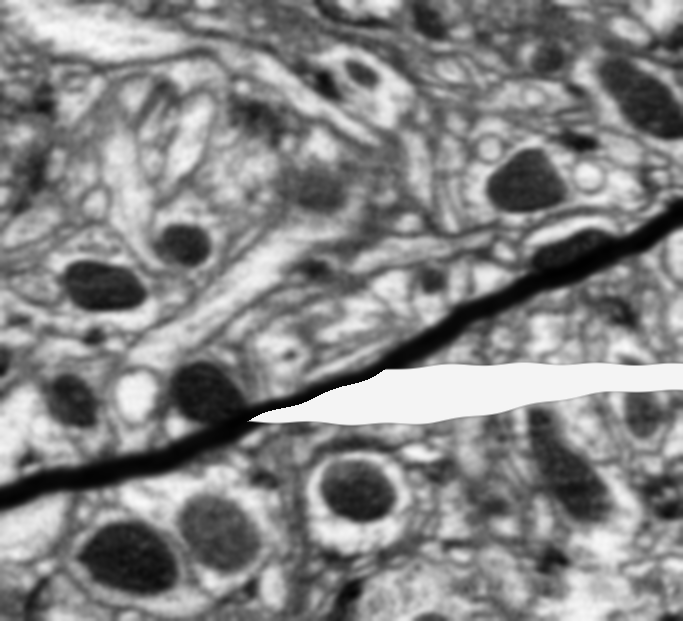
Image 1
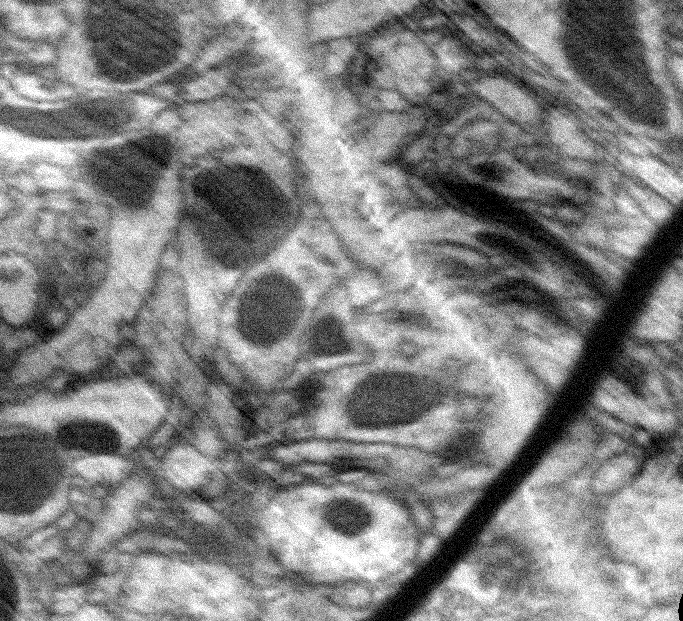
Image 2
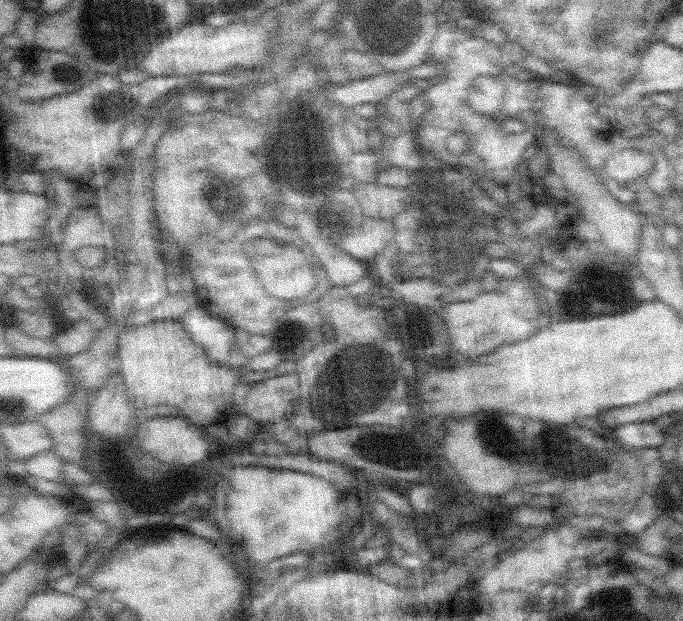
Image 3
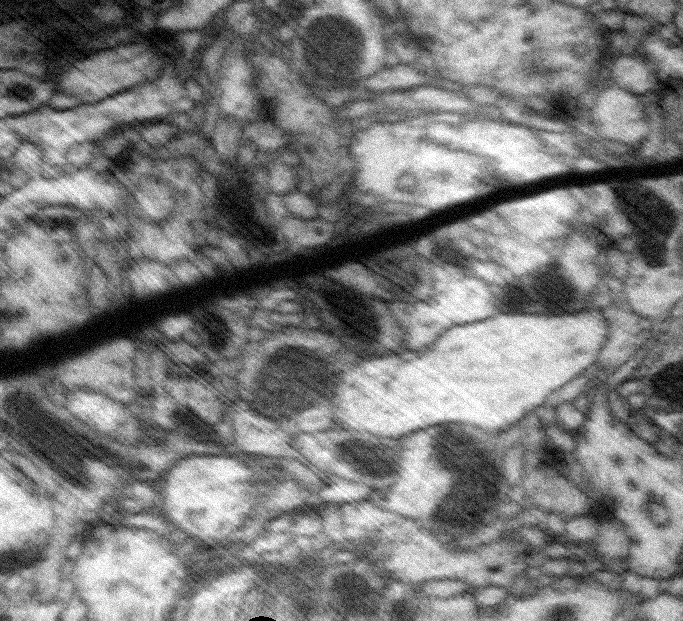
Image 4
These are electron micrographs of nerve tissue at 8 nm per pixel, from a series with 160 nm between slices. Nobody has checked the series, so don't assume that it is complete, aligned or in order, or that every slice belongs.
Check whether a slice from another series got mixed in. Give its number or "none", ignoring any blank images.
none

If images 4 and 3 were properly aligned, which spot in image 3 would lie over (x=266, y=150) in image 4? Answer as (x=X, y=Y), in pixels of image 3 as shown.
(x=323, y=109)

